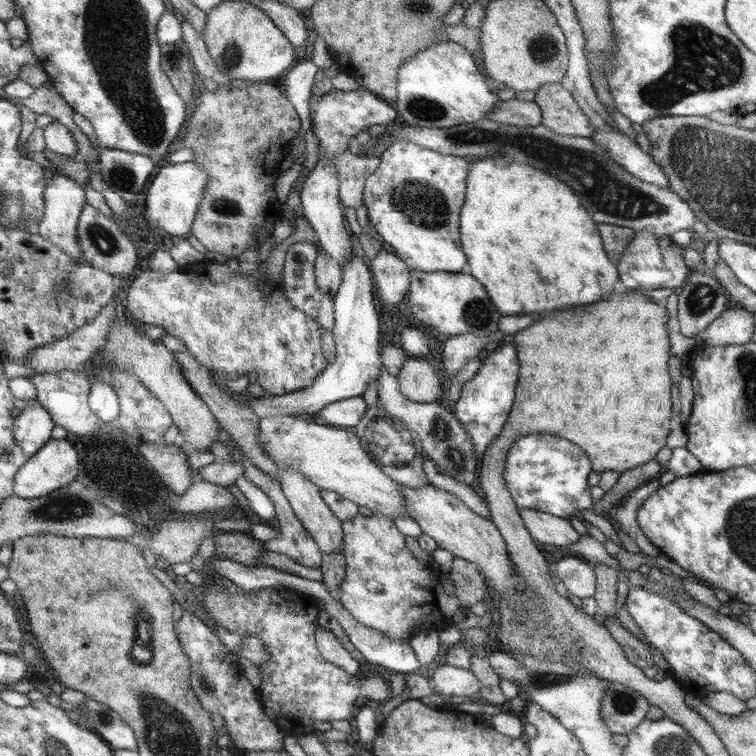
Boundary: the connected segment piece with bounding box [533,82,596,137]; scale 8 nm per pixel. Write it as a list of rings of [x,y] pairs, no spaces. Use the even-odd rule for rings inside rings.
[[[561,82],[544,84],[536,91],[533,101],[542,110],[541,124],[546,128],[564,136],[590,137],[594,134],[596,127]]]

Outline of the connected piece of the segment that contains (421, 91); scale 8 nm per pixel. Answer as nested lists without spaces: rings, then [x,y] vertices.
[[[448,41],[421,50],[399,72],[399,96],[393,106],[403,124],[419,128],[448,128],[487,119],[500,102],[472,54]]]

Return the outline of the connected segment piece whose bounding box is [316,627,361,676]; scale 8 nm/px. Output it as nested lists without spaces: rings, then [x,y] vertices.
[[[320,627],[320,630],[316,631],[316,640],[320,652],[327,662],[338,665],[350,676],[356,675],[361,665],[360,662],[354,660],[334,633],[329,629]]]

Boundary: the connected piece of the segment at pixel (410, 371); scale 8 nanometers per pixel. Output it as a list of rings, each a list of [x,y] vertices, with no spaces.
[[[409,357],[398,376],[400,392],[419,403],[436,403],[440,394],[440,376],[436,374],[430,358]]]

